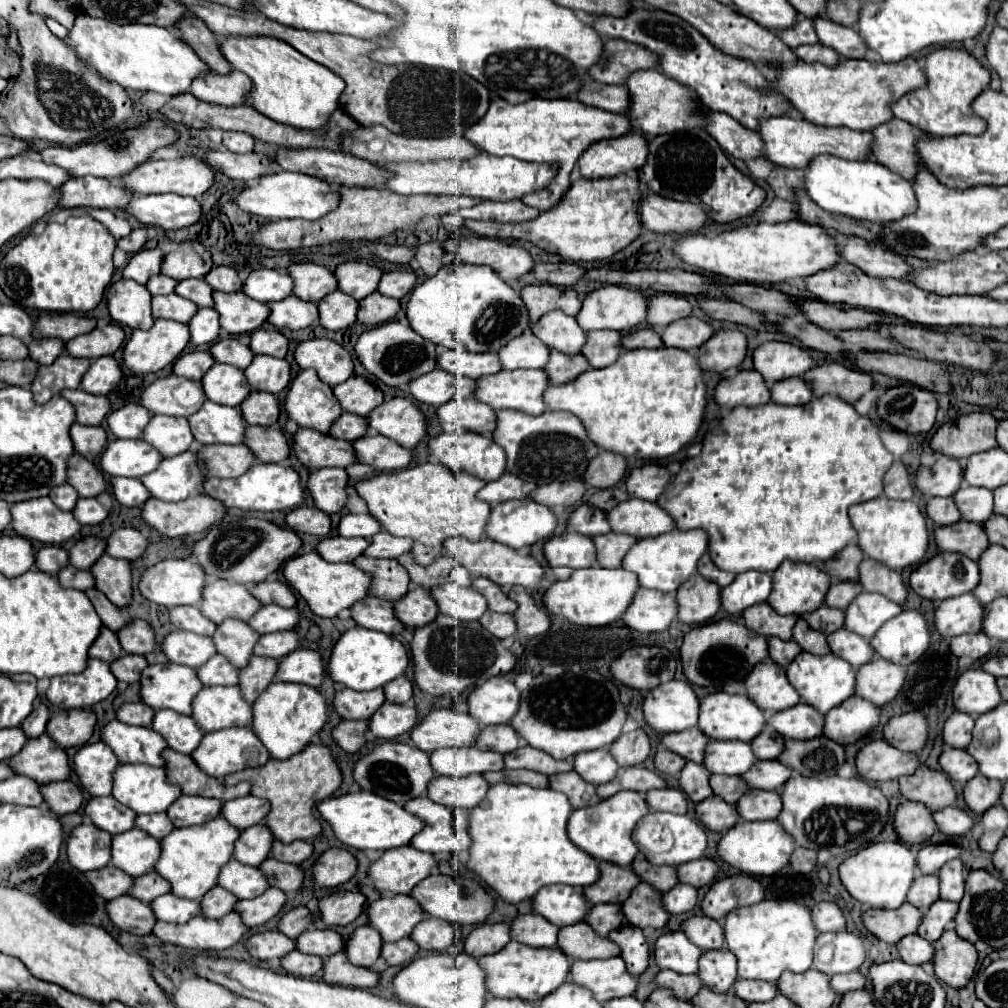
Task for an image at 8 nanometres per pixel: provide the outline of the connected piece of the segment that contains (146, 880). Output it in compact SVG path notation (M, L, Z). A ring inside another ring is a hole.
M152 871L152 873L146 873L144 877L136 877L136 883L128 895L136 897L144 903L152 903L156 897L170 893L170 887L172 885L164 883L164 879L156 871Z

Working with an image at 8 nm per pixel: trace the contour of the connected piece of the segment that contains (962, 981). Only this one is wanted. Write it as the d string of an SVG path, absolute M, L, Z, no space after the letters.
M944 931L934 943L934 973L950 987L962 989L976 971L978 951L972 943L956 935L956 931Z

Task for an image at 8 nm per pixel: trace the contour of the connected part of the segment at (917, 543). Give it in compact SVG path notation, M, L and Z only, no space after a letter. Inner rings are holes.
M878 497L868 503L858 503L848 509L854 529L858 531L858 545L866 557L882 561L896 571L902 571L924 561L928 549L928 527L916 501Z

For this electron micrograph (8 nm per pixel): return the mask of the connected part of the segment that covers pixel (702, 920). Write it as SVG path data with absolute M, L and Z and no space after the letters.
M694 915L682 923L682 931L704 951L724 947L724 927L712 917Z

